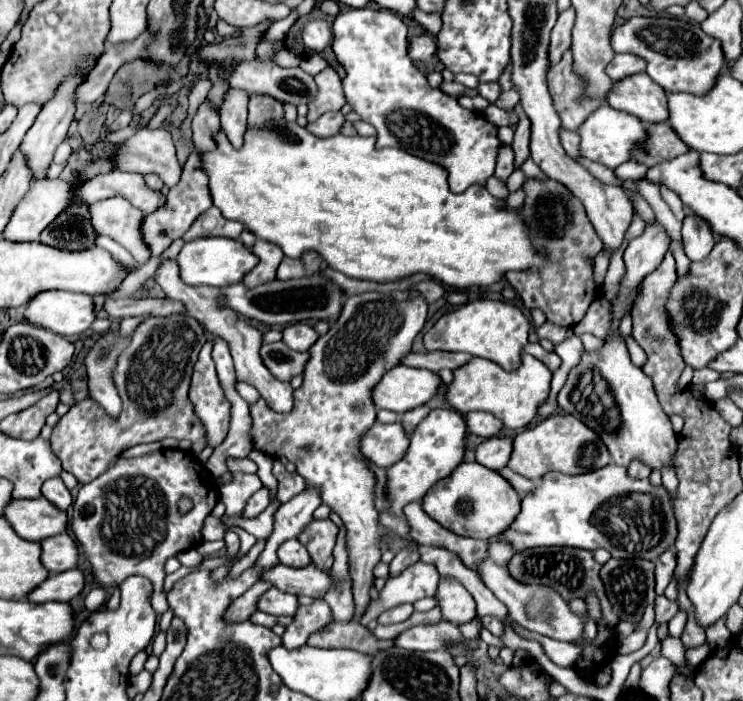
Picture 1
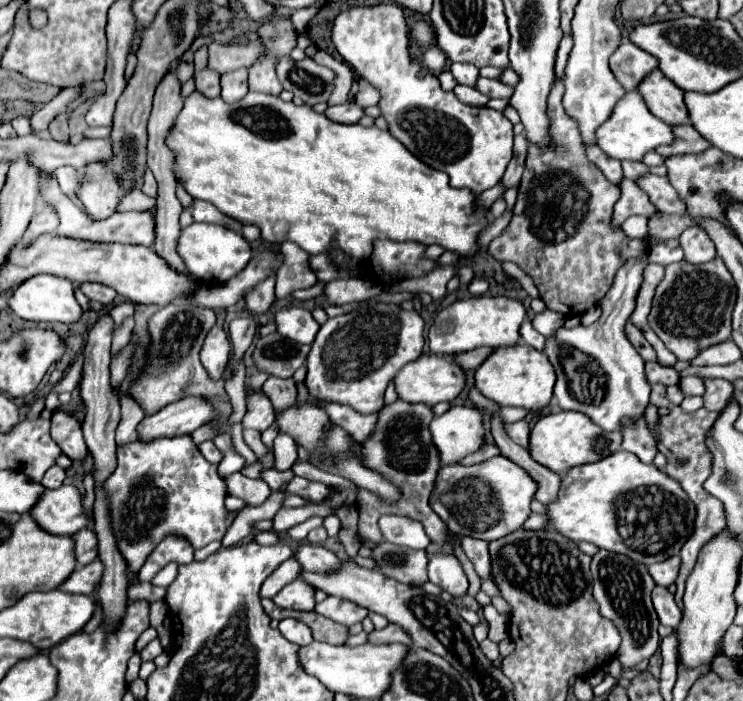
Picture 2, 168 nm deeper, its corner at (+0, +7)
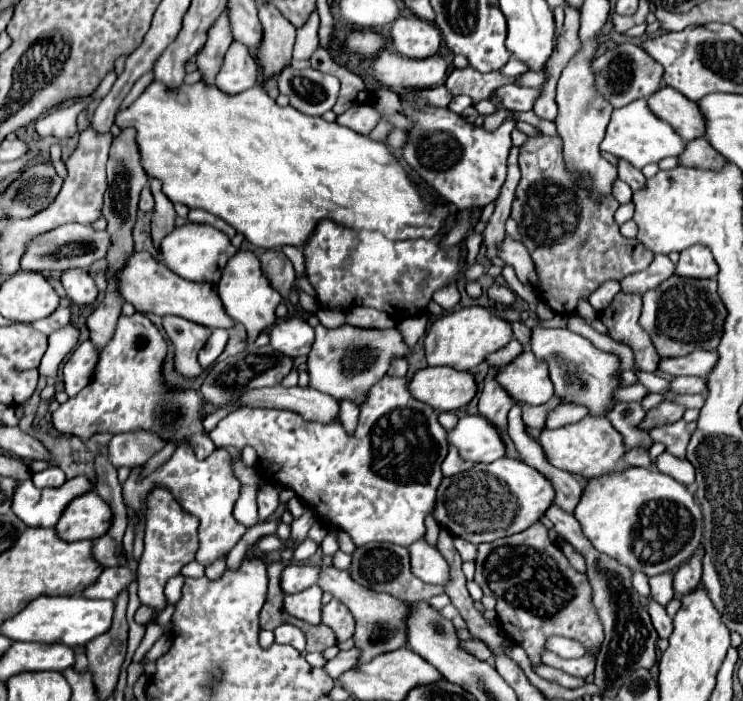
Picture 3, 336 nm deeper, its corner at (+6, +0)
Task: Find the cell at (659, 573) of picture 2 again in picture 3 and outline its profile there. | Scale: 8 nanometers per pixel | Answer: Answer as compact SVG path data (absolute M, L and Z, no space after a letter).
M662 573L656 577L650 577L650 595L656 603L662 603L666 607L670 603L670 599L674 597L672 573Z

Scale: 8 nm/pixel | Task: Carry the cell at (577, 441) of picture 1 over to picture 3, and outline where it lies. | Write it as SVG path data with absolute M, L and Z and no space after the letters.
M584 417L580 423L574 425L566 425L560 429L544 429L540 433L540 443L548 461L554 467L582 475L586 479L596 479L608 475L610 471L616 471L620 457L626 453L622 435L612 427L606 417Z

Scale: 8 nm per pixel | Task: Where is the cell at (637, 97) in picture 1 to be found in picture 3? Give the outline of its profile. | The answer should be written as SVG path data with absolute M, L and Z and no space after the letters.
M662 87L658 93L654 93L648 99L648 107L662 121L670 123L682 139L692 141L692 139L704 137L706 125L704 125L704 115L700 107L694 101L682 97L672 87Z

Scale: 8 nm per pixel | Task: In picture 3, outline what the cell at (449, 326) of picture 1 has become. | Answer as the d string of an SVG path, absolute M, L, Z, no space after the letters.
M468 307L468 309L452 311L432 323L424 339L426 361L430 367L446 365L458 371L470 371L476 365L480 365L490 353L502 349L510 339L512 339L510 323L484 307Z

